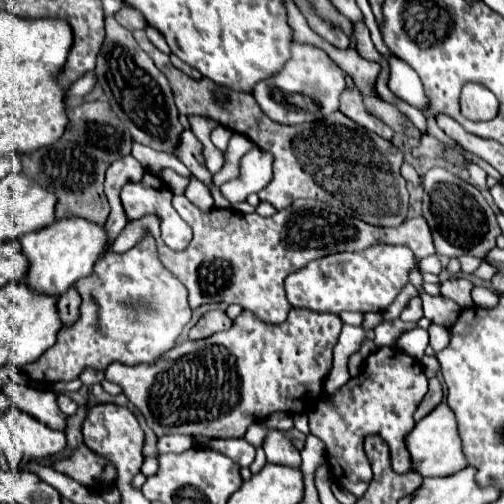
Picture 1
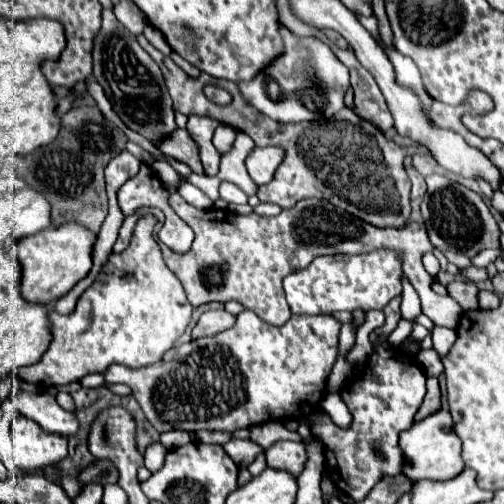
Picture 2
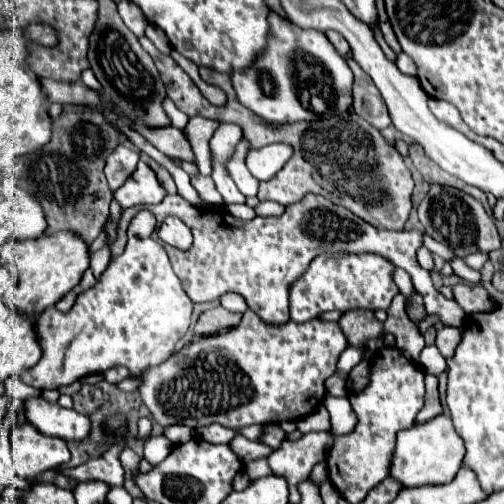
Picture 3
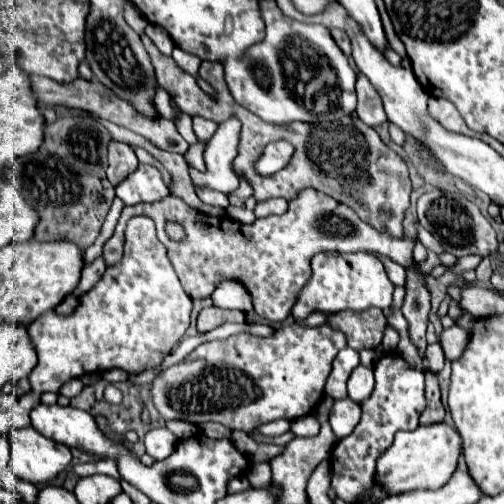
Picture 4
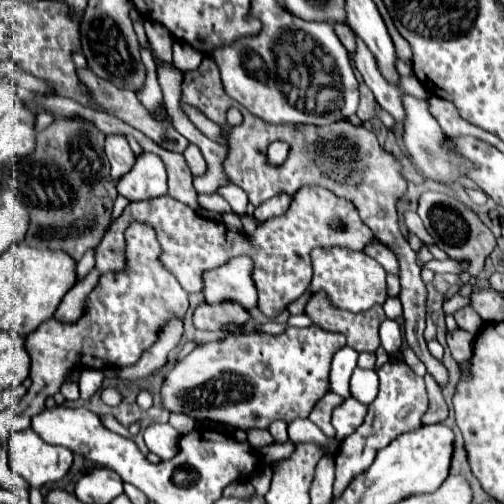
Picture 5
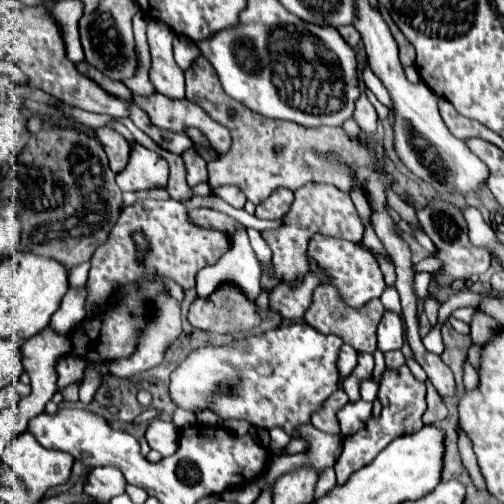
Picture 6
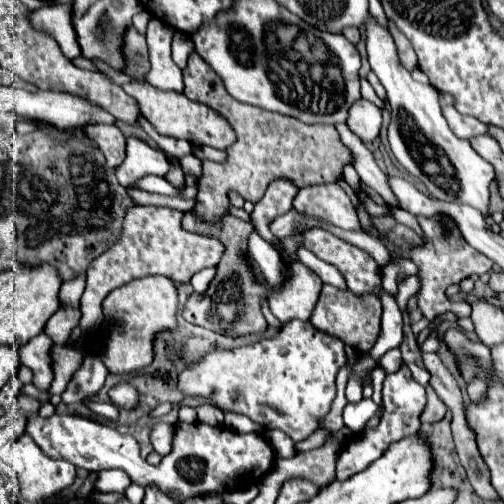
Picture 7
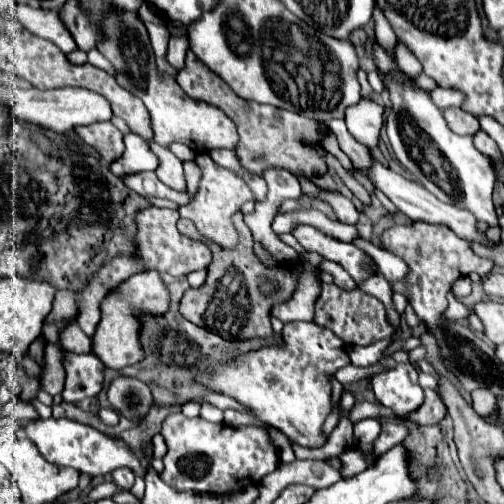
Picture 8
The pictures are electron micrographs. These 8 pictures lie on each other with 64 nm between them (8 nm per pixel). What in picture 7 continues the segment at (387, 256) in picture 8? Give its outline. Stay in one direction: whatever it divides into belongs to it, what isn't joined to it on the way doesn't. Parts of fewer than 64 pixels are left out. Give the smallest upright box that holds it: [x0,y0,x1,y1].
[380,256,418,296]

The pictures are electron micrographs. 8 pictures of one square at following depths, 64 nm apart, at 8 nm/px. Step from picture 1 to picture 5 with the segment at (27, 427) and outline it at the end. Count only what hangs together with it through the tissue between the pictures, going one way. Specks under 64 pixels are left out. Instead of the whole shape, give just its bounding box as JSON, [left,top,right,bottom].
[8,428,72,488]

